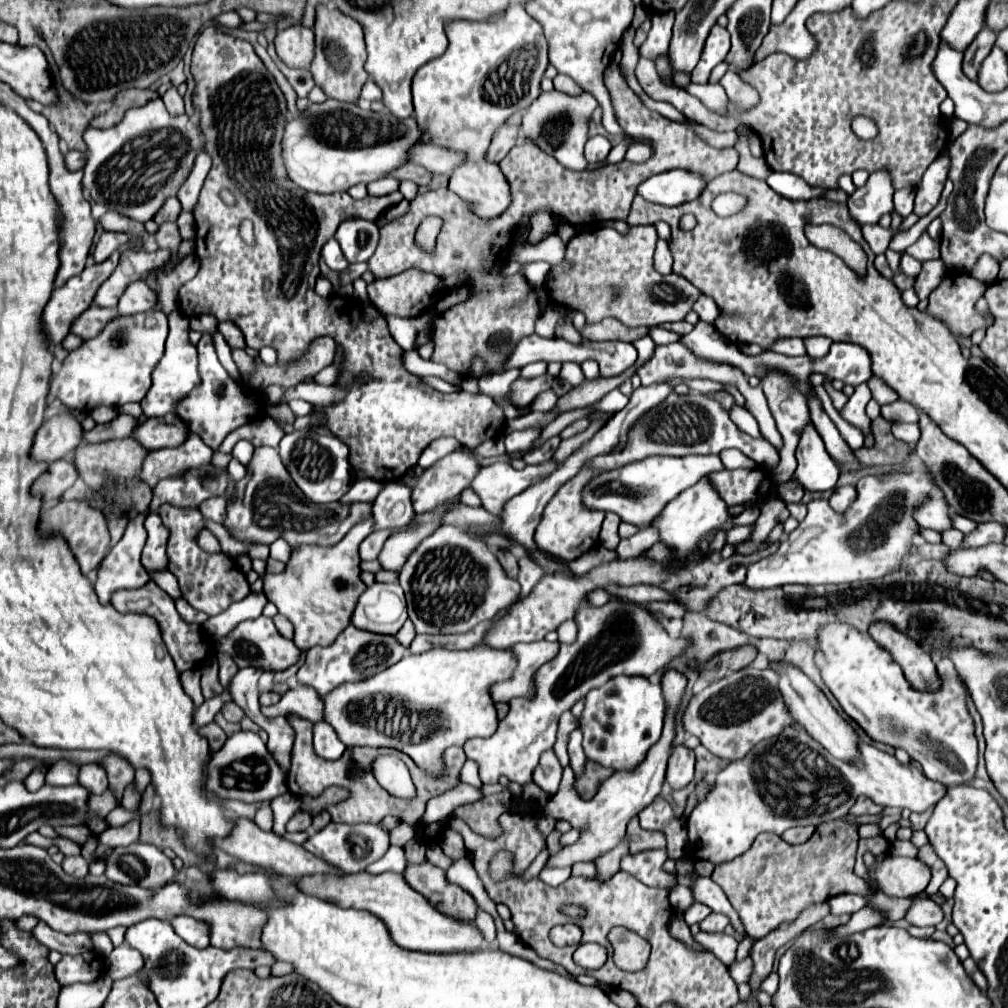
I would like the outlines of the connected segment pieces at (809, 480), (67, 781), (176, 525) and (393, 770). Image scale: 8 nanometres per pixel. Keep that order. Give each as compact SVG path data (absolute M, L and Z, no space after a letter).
M806 426L800 444L796 448L796 460L798 468L794 472L794 478L810 492L826 492L832 490L838 482L840 468L834 460L830 460L830 454L826 452L822 438L818 432L814 432L814 426Z
M68 758L58 760L46 774L46 784L54 784L54 786L72 786L78 784L78 772L80 772L78 762L72 762Z
M164 504L158 508L158 514L166 528L170 530L168 538L168 570L174 572L174 576L180 582L180 590L184 600L196 608L198 612L206 612L208 616L216 616L222 610L226 610L232 602L242 600L250 592L250 584L246 576L236 568L236 560L224 552L208 554L204 552L196 538L202 530L202 514L196 508L176 508L170 504Z
M379 756L372 763L372 772L386 792L398 798L414 798L416 790L412 784L409 770L402 760L396 756Z

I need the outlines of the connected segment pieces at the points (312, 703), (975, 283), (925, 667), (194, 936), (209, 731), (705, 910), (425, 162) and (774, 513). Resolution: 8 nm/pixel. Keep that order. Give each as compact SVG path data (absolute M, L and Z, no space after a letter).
M298 684L294 688L290 688L282 700L274 706L262 708L266 716L300 716L304 720L316 722L322 720L322 702L318 698L318 694L314 692L314 688L308 688L304 684Z
M946 274L940 286L930 294L926 312L948 322L954 334L970 336L976 328L992 324L992 318L986 320L974 310L974 304L984 296L986 288L984 282L970 274Z
M876 622L870 626L870 636L890 652L896 664L900 664L906 680L914 690L934 692L942 686L930 654L914 644L914 640L910 640L906 634L898 632L888 622Z
M176 916L170 920L174 932L178 932L178 936L192 944L194 948L206 948L208 942L208 926L204 922L198 922L190 916Z
M214 722L202 726L198 732L202 732L202 736L208 738L212 752L216 752L218 748L222 748L222 744L226 742L226 734L224 734L224 730L222 730L218 724L214 724Z
M694 902L694 904L684 912L684 920L686 920L688 926L700 924L710 912L712 912L712 910L710 910L708 906L704 906L704 904L700 904L700 902Z
M418 140L418 144L414 144L414 148L410 148L408 162L424 166L430 172L442 174L442 172L450 172L452 168L456 168L460 158L462 158L460 154L454 154L450 150L444 150L444 148Z
M772 498L768 502L764 502L764 508L762 508L762 514L760 518L754 522L754 532L750 532L750 536L736 544L736 554L752 554L758 550L758 546L768 538L768 534L772 532L772 528L780 522L786 522L786 518L790 516L788 508L786 508L786 502L780 500L780 498Z

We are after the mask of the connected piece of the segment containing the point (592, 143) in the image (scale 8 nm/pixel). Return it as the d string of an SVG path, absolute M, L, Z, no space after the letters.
M594 136L594 138L590 138L590 140L586 142L584 156L586 156L586 160L588 160L590 164L602 162L602 160L608 156L610 148L612 148L612 146L610 146L610 142L608 142L604 136Z

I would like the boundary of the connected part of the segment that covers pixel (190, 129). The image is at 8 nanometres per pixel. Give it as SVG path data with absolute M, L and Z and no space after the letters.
M156 98L140 108L130 108L124 120L120 120L112 128L106 130L88 128L84 132L84 142L88 146L88 160L82 178L84 192L90 196L90 200L94 200L96 204L104 204L112 212L118 212L138 222L150 220L158 212L158 208L166 202L166 198L178 194L180 186L186 182L194 166L194 158L202 150L200 128L192 126L190 122L192 120L186 112L182 116L170 116L170 112L166 112L164 102Z

